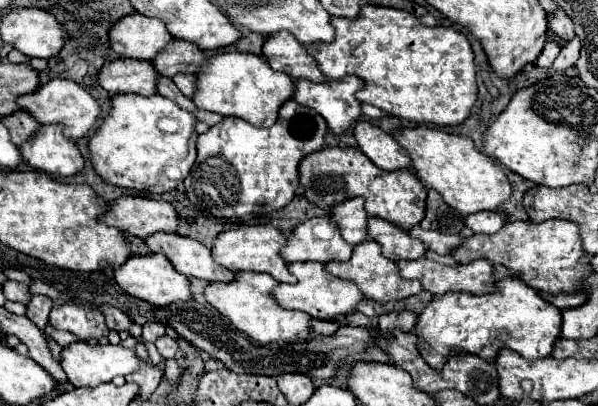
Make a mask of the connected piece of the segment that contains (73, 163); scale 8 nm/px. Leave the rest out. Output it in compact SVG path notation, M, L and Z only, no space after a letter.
M40 125L30 141L20 145L22 159L48 175L72 177L84 167L84 159L74 141L62 135L60 125Z

